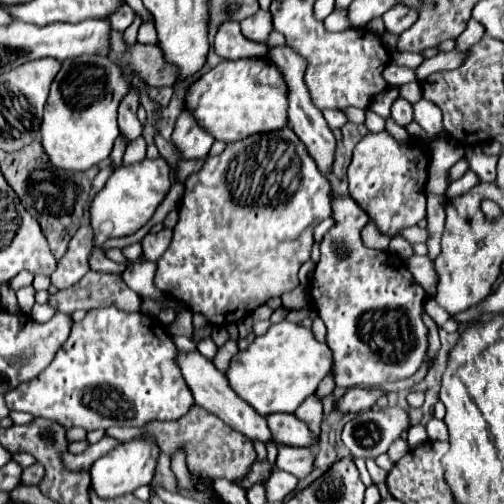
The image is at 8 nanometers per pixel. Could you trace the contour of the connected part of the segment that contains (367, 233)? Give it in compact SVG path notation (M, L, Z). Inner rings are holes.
M368 222L362 230L362 242L368 248L378 248L378 250L388 250L388 242L390 238L386 234L380 234L380 230L376 230L374 222Z

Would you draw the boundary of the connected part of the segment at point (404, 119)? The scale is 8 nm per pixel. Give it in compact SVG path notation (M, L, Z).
M396 98L390 110L392 110L392 118L402 126L406 126L412 120L412 104L406 98Z

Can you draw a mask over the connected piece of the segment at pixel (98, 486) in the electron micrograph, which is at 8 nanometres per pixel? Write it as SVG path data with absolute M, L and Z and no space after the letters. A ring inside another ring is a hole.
M130 440L114 450L110 450L106 456L98 458L92 468L90 468L90 488L96 496L108 500L108 498L118 498L134 492L138 486L150 484L156 468L156 456L158 456L158 446L148 440Z

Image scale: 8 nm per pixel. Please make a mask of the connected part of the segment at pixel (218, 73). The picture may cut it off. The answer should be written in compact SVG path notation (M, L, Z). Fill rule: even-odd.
M246 58L220 62L216 68L190 84L184 98L184 110L192 110L192 116L204 124L204 130L208 130L214 140L224 144L238 142L258 132L280 130L288 124L286 84L276 66L268 60Z

